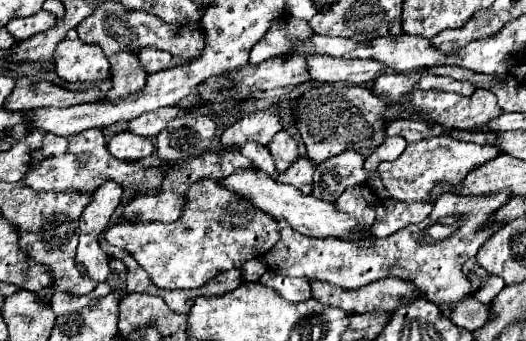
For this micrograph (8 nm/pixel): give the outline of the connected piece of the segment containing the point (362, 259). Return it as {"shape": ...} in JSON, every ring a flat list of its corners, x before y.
{"shape":[[510,190,486,196,446,192,434,202,434,210,424,222,406,226,388,238,368,238,362,242,308,238,292,230,288,222,278,220,280,240,268,252,266,264,284,276,306,276,310,280,322,280,346,290,356,290,370,282,396,276,416,282,416,288,424,290,426,300,432,300,434,304,456,304,470,296,470,282,462,272,462,264,466,258,472,258,494,232,500,230,500,224,490,224,490,216,510,198]]}

